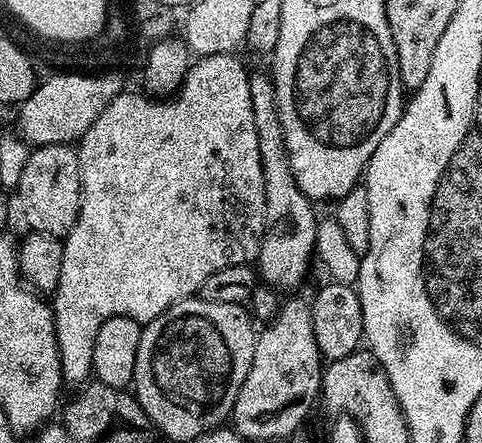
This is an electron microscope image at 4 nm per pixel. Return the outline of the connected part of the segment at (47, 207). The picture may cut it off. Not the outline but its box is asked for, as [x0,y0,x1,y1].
[17,143,82,237]

